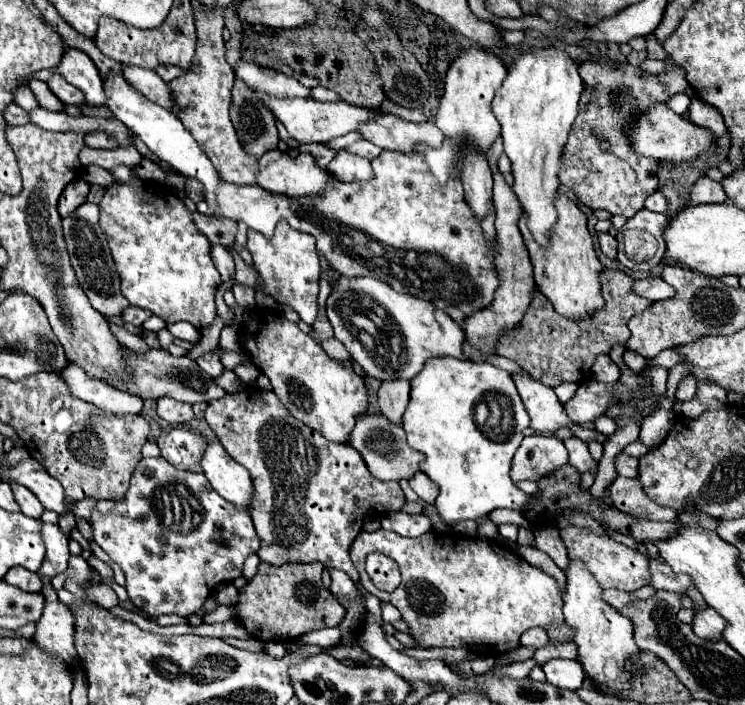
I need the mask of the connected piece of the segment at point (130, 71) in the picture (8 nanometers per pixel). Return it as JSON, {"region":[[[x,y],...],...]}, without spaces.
{"region":[[[124,66],[122,72],[136,90],[140,90],[158,106],[172,112],[172,92],[168,92],[168,82],[164,82],[154,70],[144,70],[140,66]]]}

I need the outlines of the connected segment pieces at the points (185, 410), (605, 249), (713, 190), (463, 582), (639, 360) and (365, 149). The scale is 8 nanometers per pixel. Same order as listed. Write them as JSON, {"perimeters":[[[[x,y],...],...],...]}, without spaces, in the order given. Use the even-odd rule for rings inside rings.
{"perimeters":[[[[160,398],[158,400],[158,416],[162,420],[192,420],[194,412],[192,412],[192,406],[190,404],[182,404],[178,400],[172,400],[172,398]]],[[[598,234],[598,242],[600,242],[600,250],[604,256],[608,258],[616,258],[616,238],[606,234]]],[[[708,176],[698,178],[692,184],[692,192],[688,196],[688,204],[718,204],[724,200],[726,200],[726,194],[724,194],[722,186],[714,180],[710,180]]],[[[376,530],[376,532],[360,532],[356,536],[356,540],[350,546],[350,558],[360,574],[360,584],[364,586],[364,590],[374,594],[382,602],[394,604],[400,610],[402,620],[408,624],[408,634],[420,648],[448,646],[448,648],[468,648],[472,652],[482,652],[486,648],[492,650],[494,654],[504,654],[512,648],[518,648],[522,632],[534,626],[542,626],[548,632],[548,636],[556,642],[570,642],[572,630],[566,626],[562,616],[562,598],[556,588],[556,580],[546,572],[542,572],[540,568],[528,564],[514,550],[498,542],[482,538],[466,538],[458,534],[438,536],[438,532],[434,530],[428,530],[418,538],[404,538],[396,532]],[[370,552],[386,554],[400,566],[402,582],[398,590],[382,592],[370,582],[364,570],[366,556]]],[[[626,350],[626,352],[624,352],[622,360],[624,360],[624,364],[626,364],[634,374],[640,374],[640,372],[642,372],[642,368],[644,368],[644,364],[646,364],[646,360],[644,360],[640,354],[630,352],[630,350]]],[[[358,140],[358,142],[354,142],[350,148],[346,148],[346,150],[350,150],[352,154],[356,154],[356,156],[364,156],[364,158],[368,158],[368,160],[372,160],[372,158],[376,158],[380,152],[382,152],[382,148],[378,148],[376,144],[372,144],[372,142],[368,142],[368,140]]]]}

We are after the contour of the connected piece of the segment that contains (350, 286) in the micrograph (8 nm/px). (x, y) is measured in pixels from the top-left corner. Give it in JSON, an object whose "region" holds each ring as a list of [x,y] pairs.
{"region":[[[340,276],[338,286],[330,292],[326,304],[328,304],[326,312],[334,326],[336,340],[344,344],[344,348],[350,352],[354,362],[362,366],[366,376],[372,376],[378,380],[396,380],[396,378],[412,380],[430,358],[452,356],[458,360],[466,360],[462,352],[464,330],[460,324],[456,324],[446,312],[440,312],[438,308],[434,308],[432,302],[418,300],[410,294],[400,294],[388,284],[384,284],[382,280],[368,278],[368,276],[364,278]]]}

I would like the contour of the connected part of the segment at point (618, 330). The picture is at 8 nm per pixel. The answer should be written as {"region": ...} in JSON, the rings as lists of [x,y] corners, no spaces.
{"region":[[[604,270],[600,274],[600,280],[602,280],[602,296],[606,304],[600,312],[596,312],[594,316],[582,322],[572,322],[558,316],[552,304],[548,302],[548,298],[536,290],[524,320],[520,322],[518,328],[508,332],[498,342],[496,354],[514,360],[530,376],[534,376],[534,380],[540,380],[544,386],[556,388],[562,382],[584,384],[584,380],[590,378],[592,374],[592,364],[596,356],[608,354],[614,344],[624,346],[630,338],[628,320],[634,314],[646,310],[648,304],[652,304],[650,300],[644,300],[632,292],[634,280],[620,270]]]}

